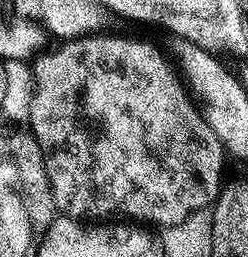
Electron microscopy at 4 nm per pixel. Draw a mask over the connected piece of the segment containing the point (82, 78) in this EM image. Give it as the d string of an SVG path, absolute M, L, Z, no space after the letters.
M93 32L80 38L70 38L59 43L57 50L45 49L35 55L32 66L32 99L28 102L28 122L32 135L44 153L46 176L50 180L52 199L57 211L65 218L77 220L131 220L136 224L147 224L149 227L173 226L182 224L190 216L200 210L208 210L220 195L220 188L225 181L224 158L226 151L214 128L208 123L207 117L192 103L188 95L189 87L180 83L174 67L168 63L168 58L152 42L144 38L119 38L116 34L100 34Z

